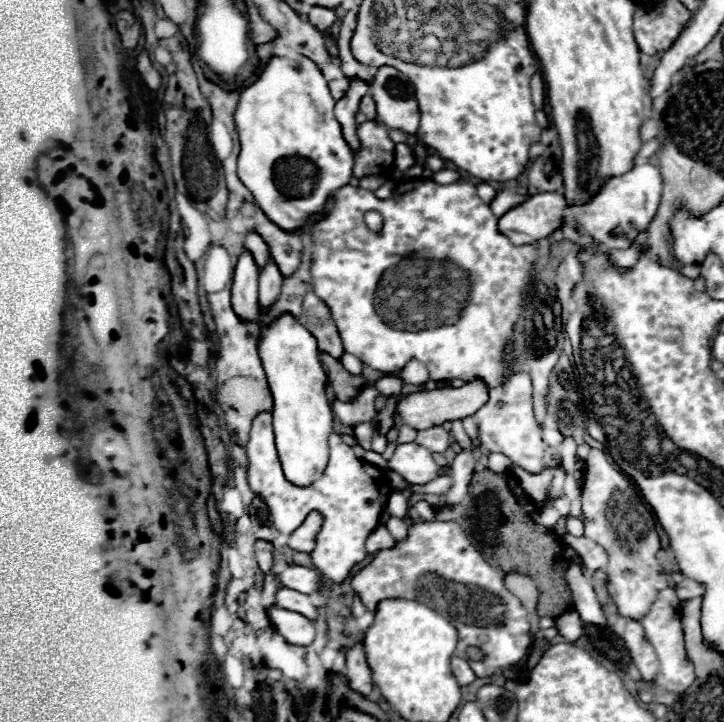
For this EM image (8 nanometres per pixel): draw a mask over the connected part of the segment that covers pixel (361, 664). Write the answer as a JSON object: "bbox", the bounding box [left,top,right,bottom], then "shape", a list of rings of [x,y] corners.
{"bbox":[346,642,372,694],"shape":[[[356,642],[348,652],[346,652],[346,676],[348,676],[349,686],[354,690],[360,690],[362,694],[372,692],[372,670],[368,668],[368,662],[364,658],[362,642]]]}

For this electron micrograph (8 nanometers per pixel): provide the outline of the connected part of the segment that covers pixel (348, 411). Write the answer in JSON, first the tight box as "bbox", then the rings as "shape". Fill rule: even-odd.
{"bbox":[332,386,378,430],"shape":[[[366,386],[352,402],[336,400],[332,404],[332,410],[334,410],[336,418],[340,418],[340,422],[352,430],[354,426],[358,426],[362,422],[374,420],[374,416],[376,416],[376,408],[374,408],[376,396],[378,396],[378,392],[374,390],[374,386]]]}

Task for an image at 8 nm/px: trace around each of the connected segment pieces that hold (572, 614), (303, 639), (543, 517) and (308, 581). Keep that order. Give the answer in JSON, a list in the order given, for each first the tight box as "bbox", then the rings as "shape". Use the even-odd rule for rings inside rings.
[{"bbox":[556,610,584,642],"shape":[[[568,610],[564,612],[560,618],[556,618],[556,628],[560,632],[560,636],[564,636],[568,642],[578,642],[580,636],[584,634],[584,628],[582,628],[582,618],[576,610]]]},{"bbox":[268,606,314,646],"shape":[[[272,606],[268,610],[272,624],[276,630],[290,642],[298,646],[308,646],[314,640],[314,622],[296,614],[292,610],[284,610],[280,606]]]},{"bbox":[538,506,558,528],"shape":[[[554,506],[544,508],[544,510],[542,510],[542,514],[540,514],[540,518],[538,518],[538,522],[540,522],[542,526],[546,526],[546,528],[554,528],[556,520],[558,520],[558,512],[554,510]]]},{"bbox":[278,564,320,594],"shape":[[[298,564],[286,566],[278,580],[282,586],[288,586],[302,594],[312,594],[312,592],[320,590],[320,572],[314,568],[298,566]]]}]

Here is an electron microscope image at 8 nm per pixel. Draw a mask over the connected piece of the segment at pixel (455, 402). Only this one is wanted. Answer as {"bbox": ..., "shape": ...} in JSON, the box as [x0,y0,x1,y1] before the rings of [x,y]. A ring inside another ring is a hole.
{"bbox":[398,378,490,430],"shape":[[[474,378],[472,382],[466,382],[460,388],[446,386],[446,388],[436,388],[432,392],[420,390],[420,392],[414,392],[414,394],[400,398],[398,414],[402,418],[402,424],[406,424],[410,428],[416,428],[416,430],[432,428],[432,426],[442,424],[446,420],[458,420],[458,418],[462,420],[466,416],[476,414],[476,410],[480,410],[480,406],[484,406],[484,402],[488,402],[488,390],[490,390],[488,384],[480,378]]]}

